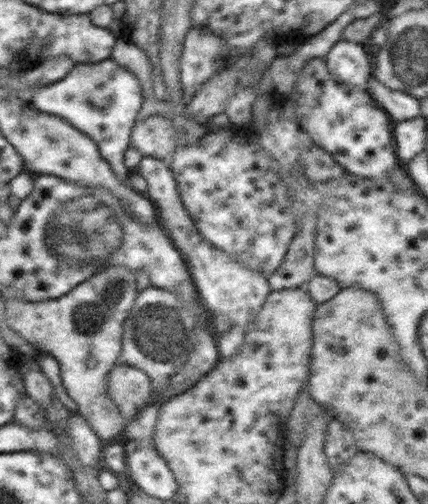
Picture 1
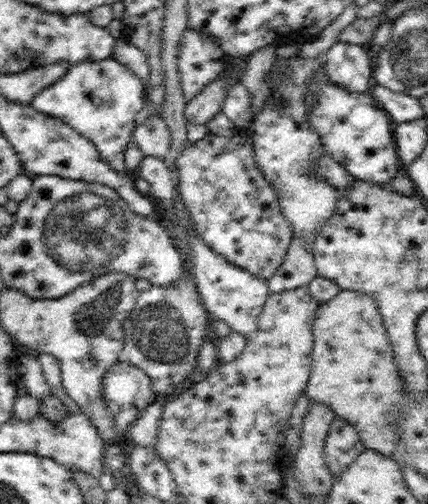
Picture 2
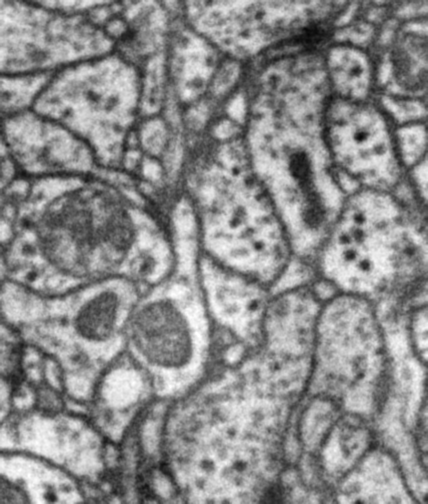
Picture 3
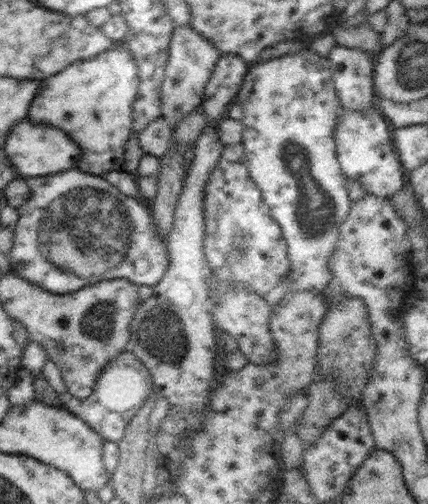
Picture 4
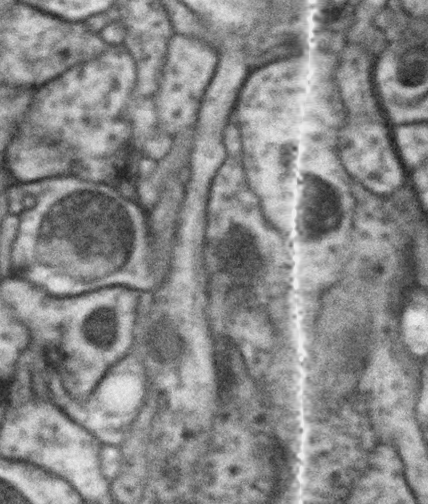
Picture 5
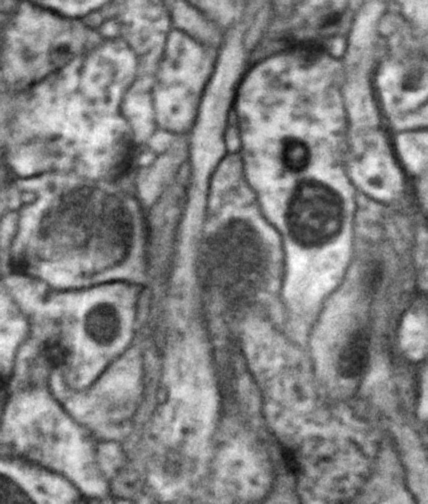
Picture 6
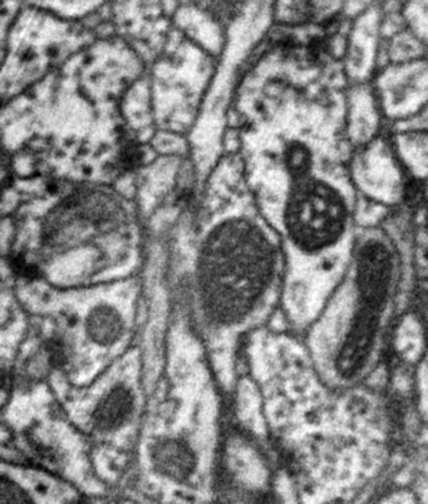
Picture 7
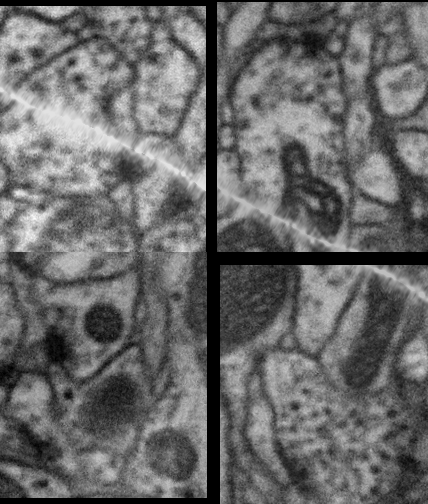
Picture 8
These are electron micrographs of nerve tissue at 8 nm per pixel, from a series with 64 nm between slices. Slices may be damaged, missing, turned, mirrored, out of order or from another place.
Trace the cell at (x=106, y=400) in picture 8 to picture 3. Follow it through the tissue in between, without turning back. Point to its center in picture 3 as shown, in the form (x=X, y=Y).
(x=126, y=391)

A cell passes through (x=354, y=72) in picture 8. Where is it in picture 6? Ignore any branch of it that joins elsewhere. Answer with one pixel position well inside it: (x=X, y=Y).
(x=361, y=38)

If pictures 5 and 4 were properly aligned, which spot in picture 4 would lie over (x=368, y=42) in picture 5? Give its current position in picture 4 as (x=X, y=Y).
(x=368, y=47)

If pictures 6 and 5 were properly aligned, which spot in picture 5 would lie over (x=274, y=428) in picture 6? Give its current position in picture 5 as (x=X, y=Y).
(x=275, y=433)

